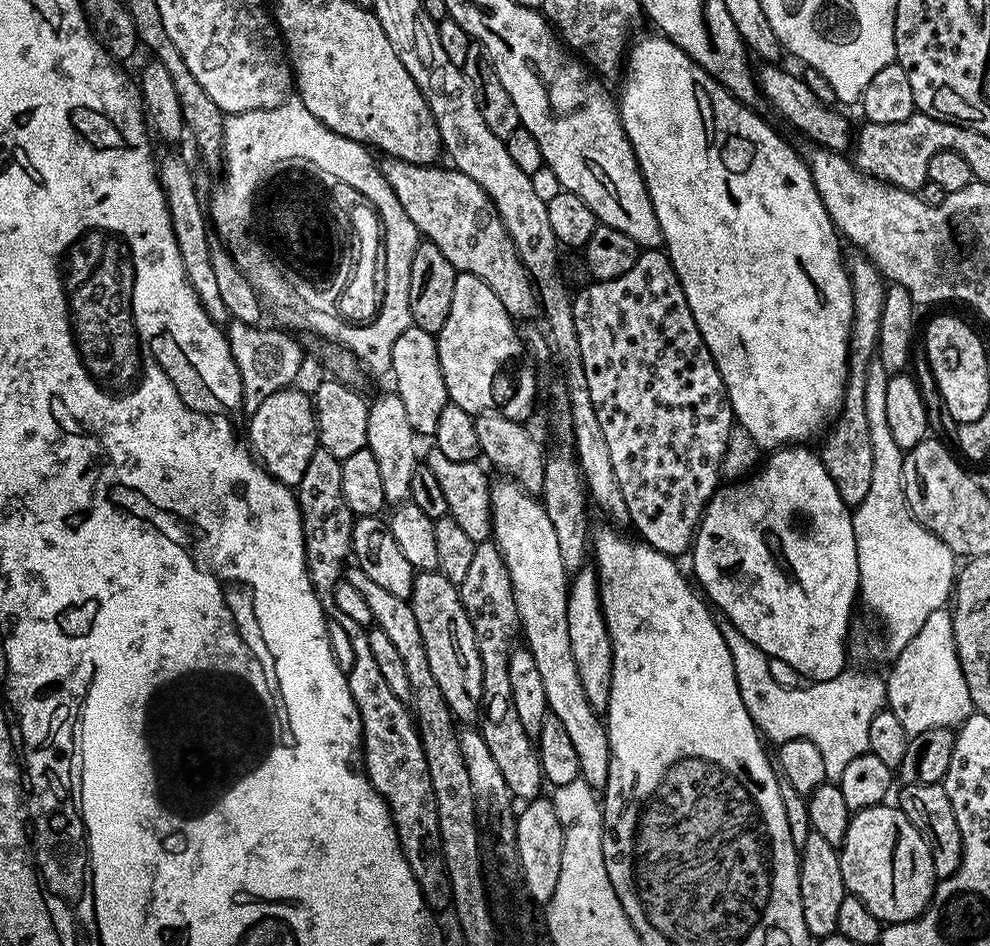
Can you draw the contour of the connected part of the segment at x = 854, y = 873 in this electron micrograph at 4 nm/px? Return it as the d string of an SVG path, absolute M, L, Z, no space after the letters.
M891 803L875 804L861 812L853 812L848 824L846 838L838 846L844 887L853 896L857 896L885 925L901 924L921 916L932 903L938 877L934 870L932 855L921 832L912 825L910 818L898 806L891 808Z

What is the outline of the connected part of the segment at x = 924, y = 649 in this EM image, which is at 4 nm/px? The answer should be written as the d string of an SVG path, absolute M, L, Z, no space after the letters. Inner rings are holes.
M939 608L930 614L918 634L895 657L893 664L890 676L886 678L886 702L910 736L936 727L955 727L972 714L972 699L957 656L949 609Z

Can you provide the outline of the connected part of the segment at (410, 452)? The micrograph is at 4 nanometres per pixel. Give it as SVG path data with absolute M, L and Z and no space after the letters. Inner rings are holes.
M388 390L385 396L374 399L368 405L368 421L366 422L368 449L378 462L378 471L382 474L382 494L389 505L403 504L410 497L410 477L414 474L414 466L418 463L416 443L418 437L412 431L410 418L406 418L406 406L402 406L402 398L395 391Z

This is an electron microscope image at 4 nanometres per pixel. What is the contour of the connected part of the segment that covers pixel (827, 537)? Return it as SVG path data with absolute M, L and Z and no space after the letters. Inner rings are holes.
M808 446L777 448L769 456L772 457L769 460L767 457L755 474L749 475L739 482L725 483L717 488L716 493L708 500L708 504L704 508L704 517L701 518L700 526L696 529L690 549L693 572L691 575L694 580L694 575L696 575L695 583L702 589L703 595L714 605L715 611L723 619L730 621L742 635L750 638L750 642L754 642L754 646L762 649L769 658L794 666L794 670L798 670L800 677L807 678L809 681L832 680L845 671L844 659L849 659L850 656L848 623L852 620L852 607L858 604L860 596L858 550L854 542L852 512L842 502L842 497L838 495L838 490L834 487L834 478L830 478L830 474L826 474L826 466L821 462L819 455L815 451L811 452Z

